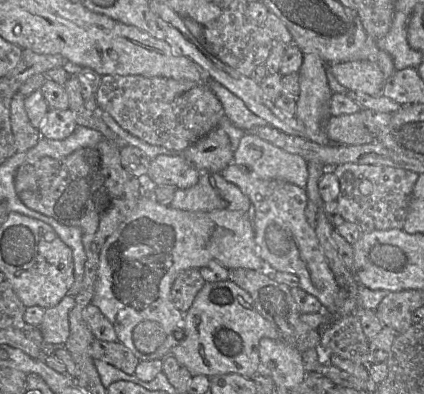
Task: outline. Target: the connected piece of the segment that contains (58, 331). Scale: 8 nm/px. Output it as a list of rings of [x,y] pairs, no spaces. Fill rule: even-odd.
[[[66,294],[56,306],[44,310],[39,329],[46,345],[64,345],[70,332],[69,311],[74,304],[74,297]]]

